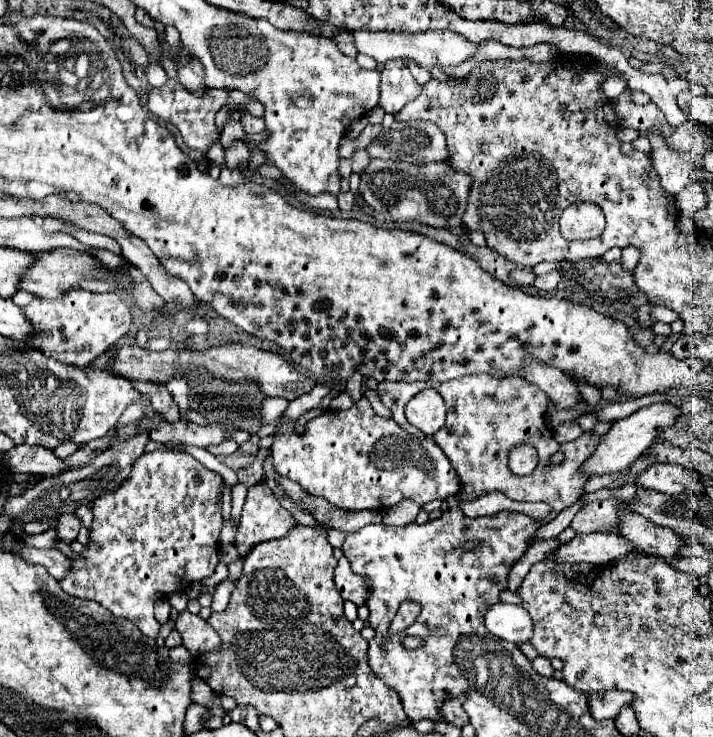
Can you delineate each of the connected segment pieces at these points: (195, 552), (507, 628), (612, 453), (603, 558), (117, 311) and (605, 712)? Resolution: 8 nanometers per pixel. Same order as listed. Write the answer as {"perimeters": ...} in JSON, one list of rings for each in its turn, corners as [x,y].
{"perimeters":[[[[175,450],[145,452],[135,460],[129,478],[117,490],[91,504],[95,518],[89,528],[89,542],[77,560],[69,560],[71,568],[59,582],[61,588],[71,596],[99,602],[111,614],[131,620],[145,636],[157,638],[161,626],[153,616],[155,600],[173,592],[183,592],[191,584],[213,576],[219,564],[219,532],[223,518],[217,498],[221,484],[221,476],[207,470],[191,454]]],[[[497,602],[491,606],[485,614],[485,626],[491,634],[513,644],[527,644],[533,634],[531,616],[517,604]]],[[[657,402],[651,406],[639,408],[627,418],[617,420],[613,428],[603,436],[593,456],[583,464],[583,470],[587,470],[587,474],[591,476],[603,476],[629,466],[639,454],[643,454],[651,444],[655,444],[655,438],[659,438],[659,430],[663,430],[663,426],[671,426],[675,418],[681,418],[681,406],[675,406],[671,402]]],[[[577,534],[573,540],[559,546],[555,558],[567,564],[591,562],[601,566],[615,562],[629,552],[635,552],[633,546],[623,538],[615,538],[615,534]]],[[[69,290],[59,300],[33,300],[23,308],[23,314],[33,322],[35,330],[39,330],[31,346],[77,368],[87,366],[97,354],[117,344],[133,324],[133,312],[119,294],[95,294],[85,290]]],[[[611,690],[605,694],[591,694],[589,706],[591,706],[591,714],[597,720],[615,720],[621,708],[631,706],[631,698],[635,698],[635,694],[627,694],[621,690]]]]}

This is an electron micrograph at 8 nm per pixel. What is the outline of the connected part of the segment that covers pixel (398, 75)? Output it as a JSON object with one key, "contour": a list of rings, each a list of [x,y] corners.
{"contour":[[[387,60],[381,70],[381,100],[379,106],[385,112],[399,112],[405,104],[419,96],[423,86],[411,76],[409,68],[399,60]]]}

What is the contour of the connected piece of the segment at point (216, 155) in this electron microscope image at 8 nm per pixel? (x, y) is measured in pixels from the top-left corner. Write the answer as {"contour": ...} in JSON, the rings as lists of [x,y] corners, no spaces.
{"contour":[[[211,144],[211,146],[209,146],[209,152],[207,152],[207,158],[209,158],[213,164],[225,166],[225,150],[221,148],[221,144]]]}

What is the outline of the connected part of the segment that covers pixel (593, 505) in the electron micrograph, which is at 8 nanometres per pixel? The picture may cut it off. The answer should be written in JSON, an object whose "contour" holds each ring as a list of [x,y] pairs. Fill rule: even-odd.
{"contour":[[[609,498],[603,502],[589,502],[575,518],[575,532],[613,532],[617,530],[619,518],[619,498]]]}

